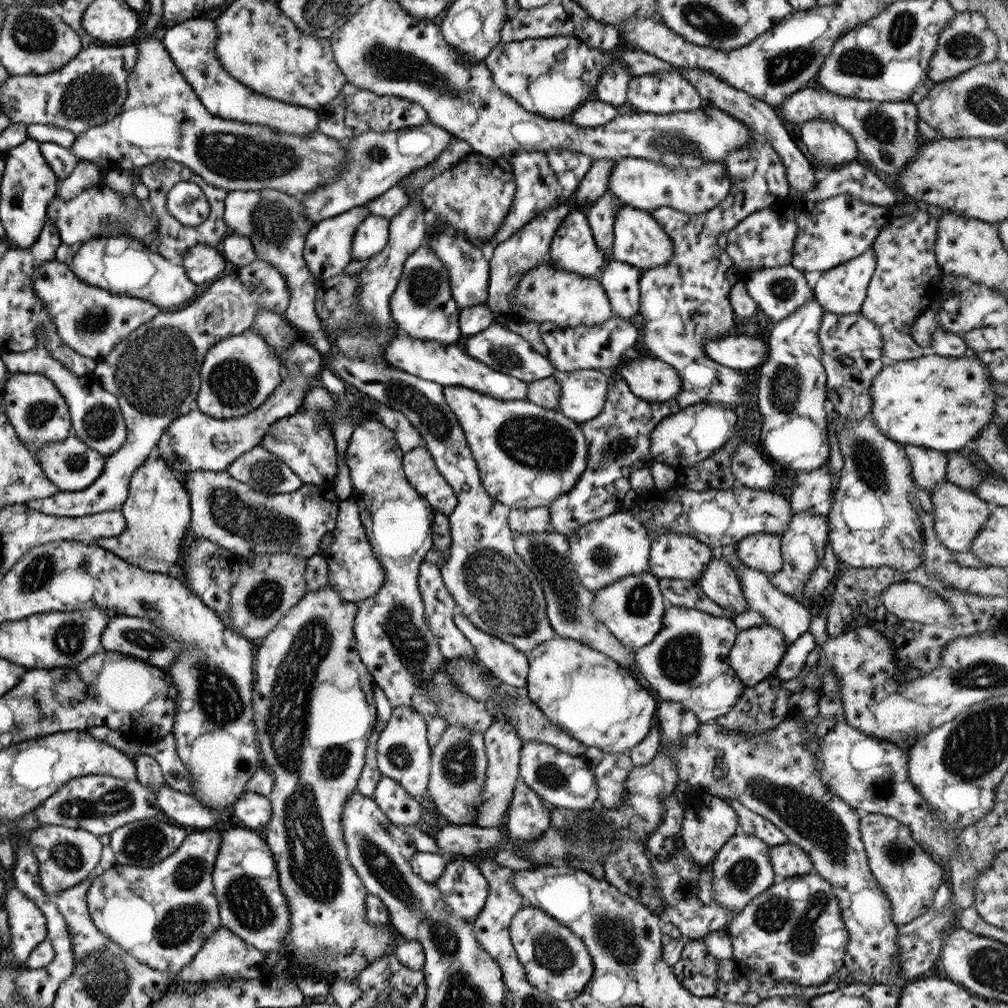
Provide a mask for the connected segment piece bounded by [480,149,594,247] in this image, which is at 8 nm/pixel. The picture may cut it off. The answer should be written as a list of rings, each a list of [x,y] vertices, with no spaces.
[[[553,149],[547,153],[543,151],[535,153],[519,151],[515,154],[509,153],[506,158],[512,167],[511,173],[514,176],[514,197],[512,198],[509,213],[503,219],[503,225],[499,227],[500,229],[490,240],[480,241],[480,243],[490,244],[492,247],[507,240],[511,234],[515,234],[521,226],[537,214],[547,211],[550,206],[556,206],[558,202],[568,200],[577,188],[579,181],[589,170],[591,163],[594,162],[587,155],[581,155],[579,152],[567,149]]]

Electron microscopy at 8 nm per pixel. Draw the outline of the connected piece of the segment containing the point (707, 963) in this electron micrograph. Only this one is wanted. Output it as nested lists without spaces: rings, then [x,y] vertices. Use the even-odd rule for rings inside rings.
[[[688,941],[680,954],[680,959],[671,967],[681,986],[698,997],[714,996],[717,992],[718,960],[707,953],[703,941]]]

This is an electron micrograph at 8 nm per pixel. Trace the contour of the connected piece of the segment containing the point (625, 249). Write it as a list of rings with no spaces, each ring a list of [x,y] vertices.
[[[621,205],[613,218],[612,249],[609,259],[623,261],[640,270],[659,267],[672,257],[671,239],[648,212]]]

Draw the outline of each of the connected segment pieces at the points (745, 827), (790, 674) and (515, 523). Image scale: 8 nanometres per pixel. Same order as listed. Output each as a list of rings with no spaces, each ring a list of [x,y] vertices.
[[[725,799],[729,802],[731,808],[734,809],[738,820],[738,832],[743,832],[746,835],[754,836],[767,844],[767,847],[775,847],[781,844],[787,844],[787,837],[762,816],[751,812],[736,800]]]
[[[809,631],[799,636],[795,642],[789,644],[774,670],[777,678],[780,678],[782,681],[795,678],[804,668],[805,656],[813,648],[815,648],[815,642]]]
[[[545,506],[515,508],[507,513],[507,526],[511,532],[529,534],[550,530],[549,511]]]

